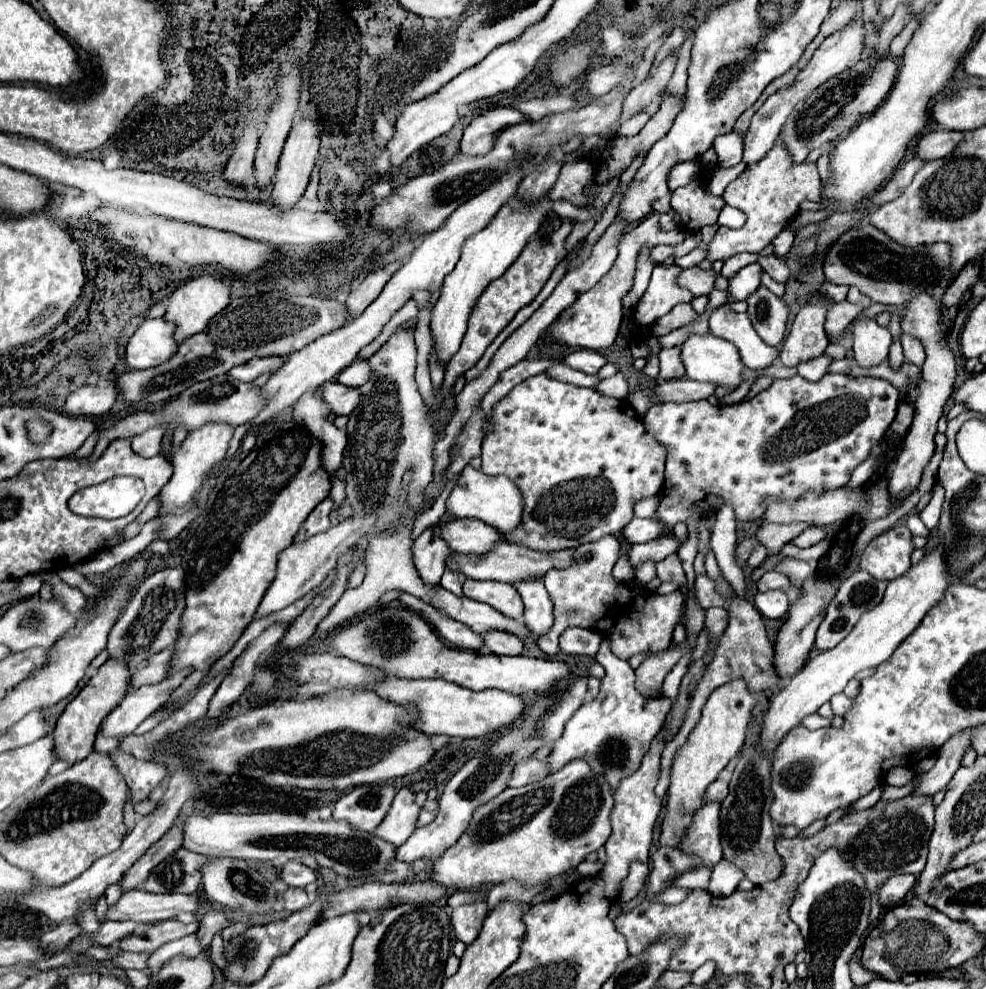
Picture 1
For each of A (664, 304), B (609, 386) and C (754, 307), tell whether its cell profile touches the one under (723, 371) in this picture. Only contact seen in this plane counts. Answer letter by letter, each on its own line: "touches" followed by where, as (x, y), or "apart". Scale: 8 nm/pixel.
A: apart
B: apart
C: apart

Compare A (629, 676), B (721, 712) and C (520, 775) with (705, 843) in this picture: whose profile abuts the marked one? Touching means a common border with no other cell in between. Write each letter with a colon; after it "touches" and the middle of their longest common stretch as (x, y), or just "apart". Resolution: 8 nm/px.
A: apart
B: touches (690, 824)
C: apart

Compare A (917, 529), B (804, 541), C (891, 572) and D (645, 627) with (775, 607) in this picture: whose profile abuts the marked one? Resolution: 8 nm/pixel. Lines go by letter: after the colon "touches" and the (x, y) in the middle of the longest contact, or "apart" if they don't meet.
A: apart
B: apart
C: apart
D: apart

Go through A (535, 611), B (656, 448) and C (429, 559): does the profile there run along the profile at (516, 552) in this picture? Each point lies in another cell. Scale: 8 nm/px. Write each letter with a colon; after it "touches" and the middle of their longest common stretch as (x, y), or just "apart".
A: touches (525, 578)
B: touches (536, 549)
C: touches (444, 561)

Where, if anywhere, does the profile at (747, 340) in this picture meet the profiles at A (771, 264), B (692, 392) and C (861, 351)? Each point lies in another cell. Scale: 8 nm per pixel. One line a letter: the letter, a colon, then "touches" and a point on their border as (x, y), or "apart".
A: apart
B: apart
C: apart

